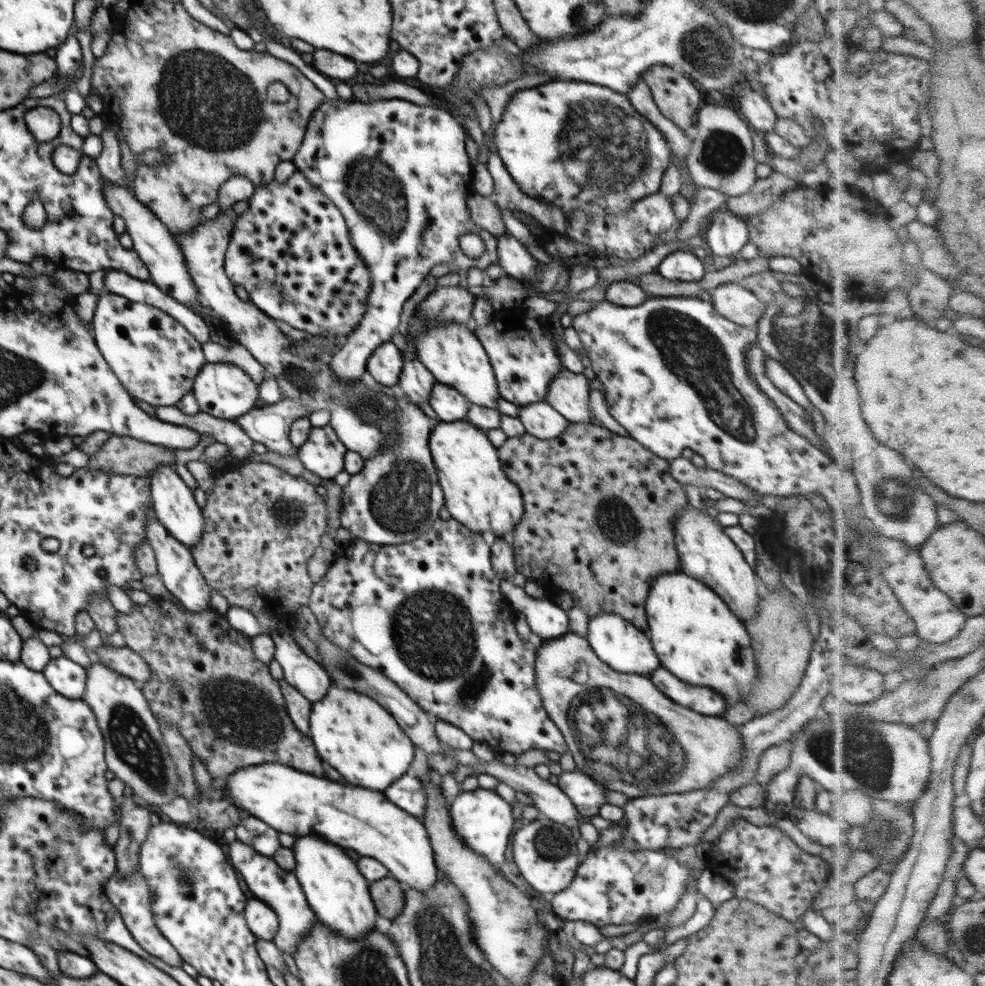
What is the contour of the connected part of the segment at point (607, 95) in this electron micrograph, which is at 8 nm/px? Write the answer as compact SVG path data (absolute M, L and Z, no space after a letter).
M551 80L514 93L493 138L506 170L520 190L530 198L559 206L565 214L570 214L570 204L580 194L578 184L589 183L592 178L592 184L607 190L602 200L614 200L614 214L623 212L644 196L660 192L662 177L674 160L664 134L634 108L626 95L582 81Z

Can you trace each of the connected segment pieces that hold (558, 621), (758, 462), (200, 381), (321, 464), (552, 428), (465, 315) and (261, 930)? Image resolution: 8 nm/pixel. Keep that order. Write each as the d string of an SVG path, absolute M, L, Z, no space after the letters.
M502 579L500 590L511 608L523 612L534 639L556 640L569 632L566 611L547 598L533 598L512 579Z
M651 296L643 304L631 305L630 307L603 301L594 303L594 308L574 318L572 324L580 337L583 350L592 361L591 367L595 373L595 378L602 382L605 403L612 418L615 418L616 422L626 429L630 437L637 440L643 447L651 450L656 456L671 461L680 457L684 448L690 448L694 453L704 458L708 467L728 476L733 476L738 482L741 482L756 494L773 494L781 497L805 495L814 498L818 502L821 502L821 499L820 494L817 494L817 492L830 490L832 478L838 478L839 462L835 460L835 457L830 457L830 455L822 452L820 448L816 448L808 438L794 432L782 416L780 409L774 404L774 401L758 386L754 376L748 372L748 368L746 368L747 348L753 342L757 343L757 331L740 326L720 316L711 302L692 296L686 298Z
M207 363L198 372L191 390L199 404L199 410L216 418L234 420L254 408L258 400L258 384L244 370L229 363Z
M328 424L311 428L308 440L298 448L298 456L306 471L330 481L344 470L346 451L347 447Z
M545 400L520 408L519 419L525 426L526 432L544 440L563 434L570 423Z
M437 287L417 305L417 316L425 322L436 320L436 325L438 320L466 323L472 316L476 299L468 288Z
M260 899L247 900L245 919L256 938L272 941L278 932L279 922L275 910Z

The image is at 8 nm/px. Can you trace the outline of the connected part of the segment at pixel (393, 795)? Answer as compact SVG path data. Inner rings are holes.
M409 773L402 778L398 778L383 793L392 804L395 804L404 812L418 817L420 820L423 818L427 793L422 782L414 774Z

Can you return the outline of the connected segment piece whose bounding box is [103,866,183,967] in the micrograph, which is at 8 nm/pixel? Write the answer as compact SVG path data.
M137 866L137 870L132 874L115 872L103 884L103 894L120 911L124 924L134 937L134 940L136 940L144 951L155 957L157 963L164 962L173 967L182 966L183 960L179 952L155 925L151 909L153 896L151 896L151 890L149 890L145 876L139 871L139 866Z

